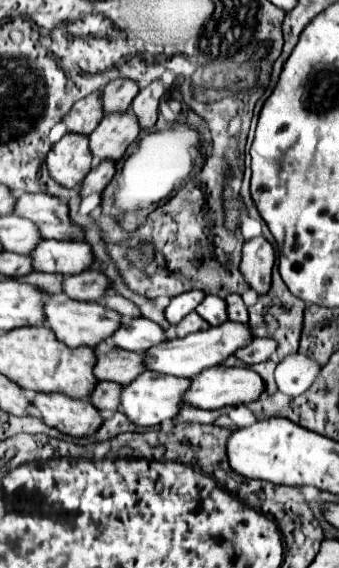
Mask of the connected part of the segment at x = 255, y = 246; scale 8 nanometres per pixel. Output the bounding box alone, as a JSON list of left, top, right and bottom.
[241,235,275,295]

